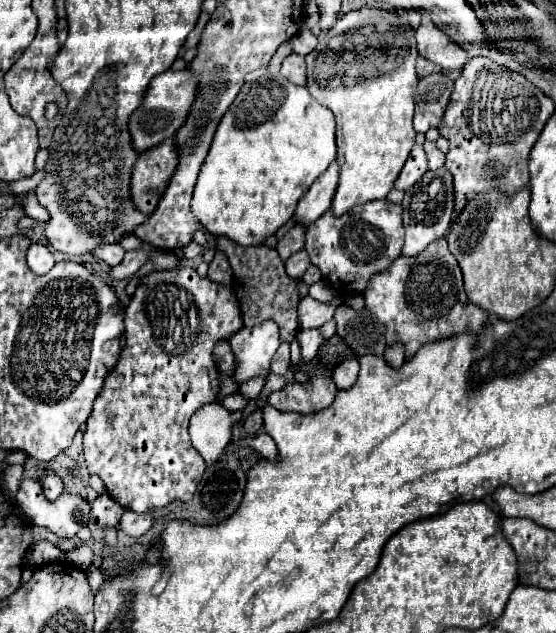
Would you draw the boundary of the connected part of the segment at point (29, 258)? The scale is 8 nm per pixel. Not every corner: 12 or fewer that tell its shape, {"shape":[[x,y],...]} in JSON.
{"shape":[[30,244],[26,262],[36,274],[46,274],[56,264],[42,244]]}

